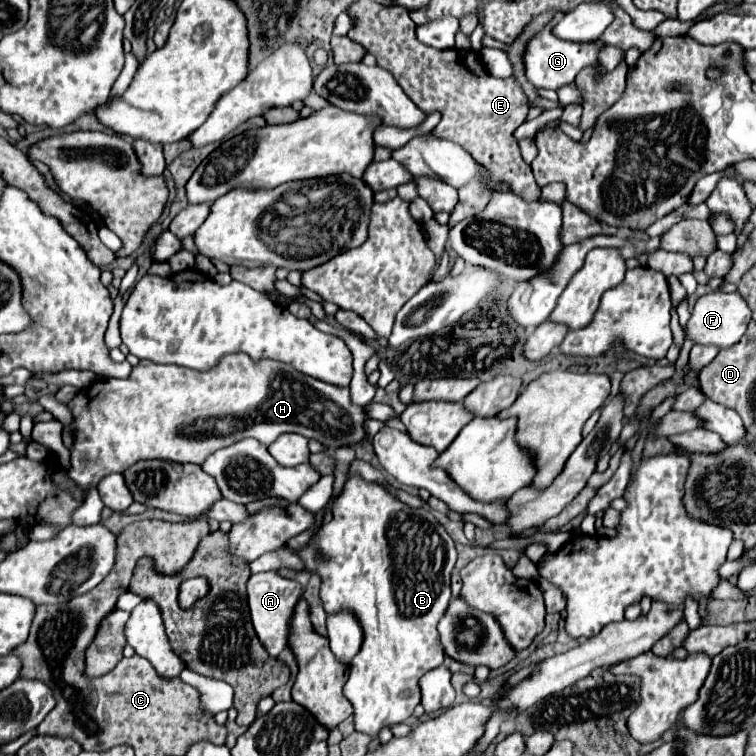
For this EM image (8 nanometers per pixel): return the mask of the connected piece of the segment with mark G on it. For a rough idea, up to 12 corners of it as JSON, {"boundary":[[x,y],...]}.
{"boundary":[[548,29],[524,51],[526,79],[554,89],[596,63],[602,41],[572,43]]}

